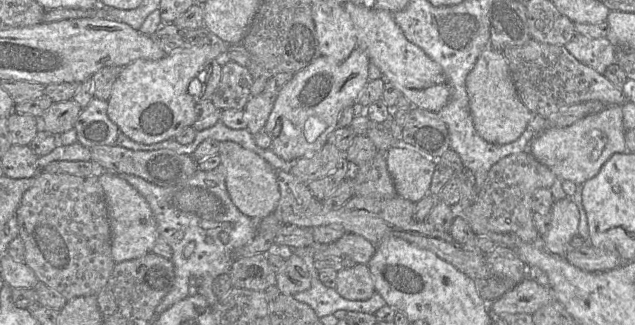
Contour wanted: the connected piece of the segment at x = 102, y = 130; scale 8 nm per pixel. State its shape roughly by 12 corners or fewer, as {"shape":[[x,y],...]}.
{"shape":[[93,98],[74,130],[91,149],[115,145],[120,133],[107,115],[108,101]]}

